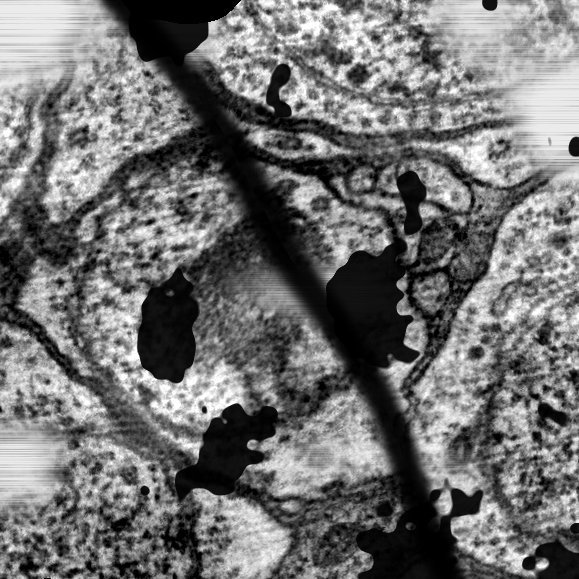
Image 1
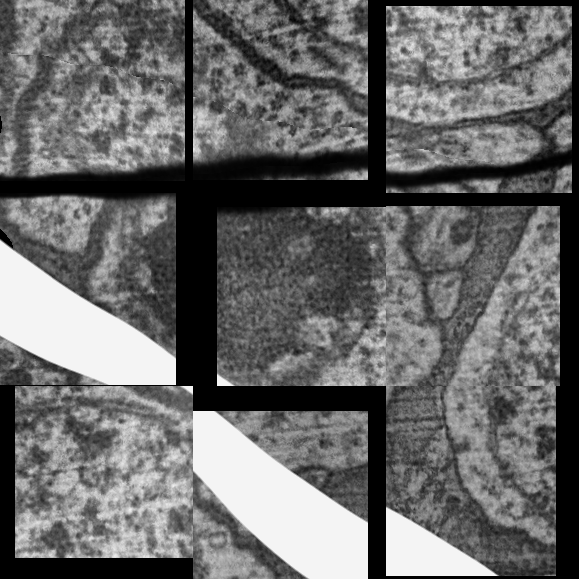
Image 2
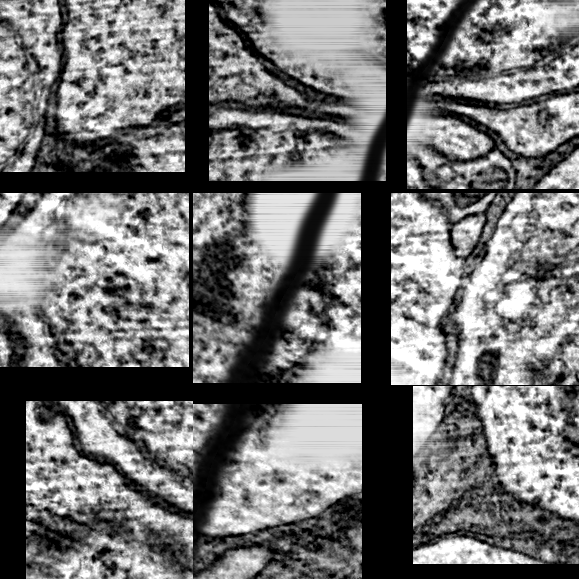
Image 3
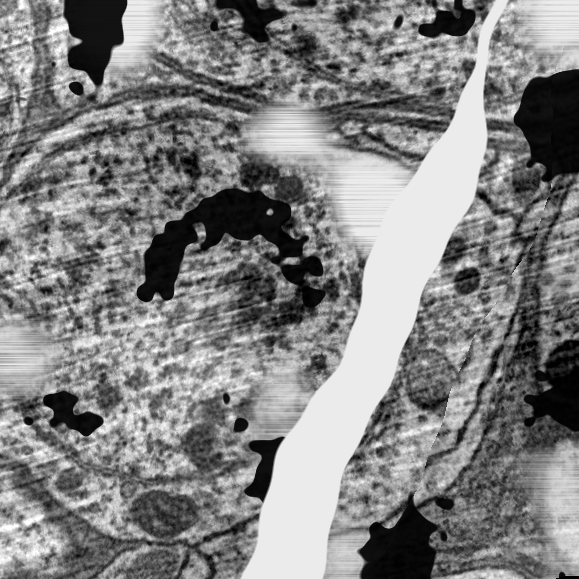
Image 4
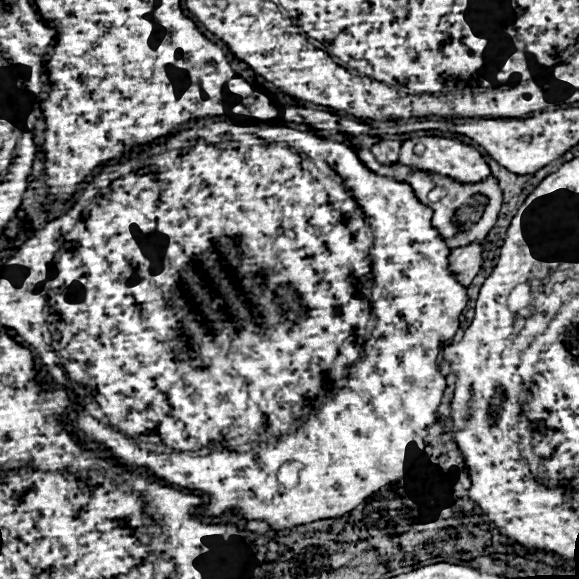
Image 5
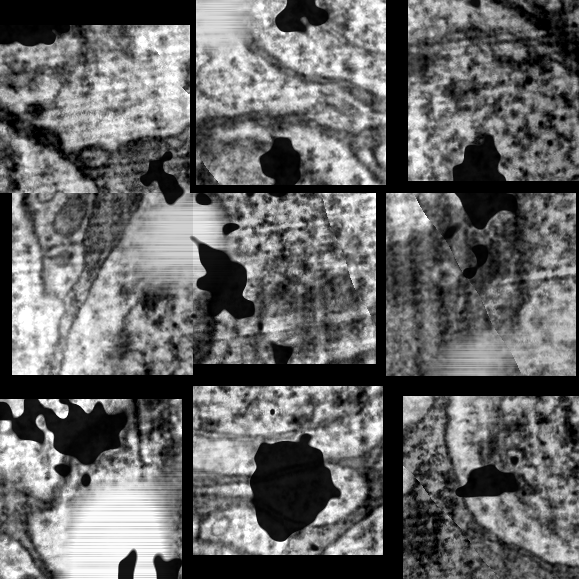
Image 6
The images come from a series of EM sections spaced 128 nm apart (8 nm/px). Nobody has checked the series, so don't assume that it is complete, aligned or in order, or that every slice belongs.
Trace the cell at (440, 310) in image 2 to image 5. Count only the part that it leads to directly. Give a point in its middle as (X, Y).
(465, 262)

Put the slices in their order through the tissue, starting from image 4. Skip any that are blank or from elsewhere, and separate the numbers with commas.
4, 3, 5, 1, 6, 2

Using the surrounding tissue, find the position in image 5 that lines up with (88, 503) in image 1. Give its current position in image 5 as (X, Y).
(74, 511)

